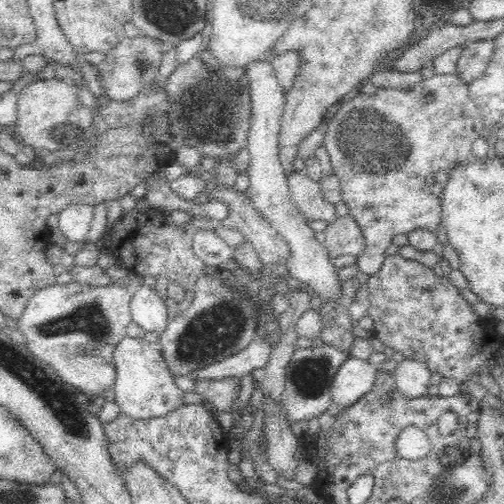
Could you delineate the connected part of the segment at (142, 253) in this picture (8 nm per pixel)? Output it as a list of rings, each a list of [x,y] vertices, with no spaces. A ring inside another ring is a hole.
[[[154,208],[152,210],[134,210],[132,214],[122,214],[114,224],[110,224],[114,228],[114,234],[110,236],[110,246],[108,250],[112,250],[118,258],[120,264],[124,264],[130,272],[146,278],[146,276],[156,276],[156,294],[160,296],[160,300],[166,304],[168,308],[168,316],[174,318],[176,314],[186,312],[196,296],[196,286],[200,282],[200,278],[204,278],[204,270],[206,264],[202,264],[192,248],[192,236],[194,236],[194,226],[192,222],[184,224],[184,226],[174,226],[166,220],[168,214],[160,214]],[[170,282],[178,282],[184,288],[184,300],[182,302],[174,302],[168,298],[168,284]]]

